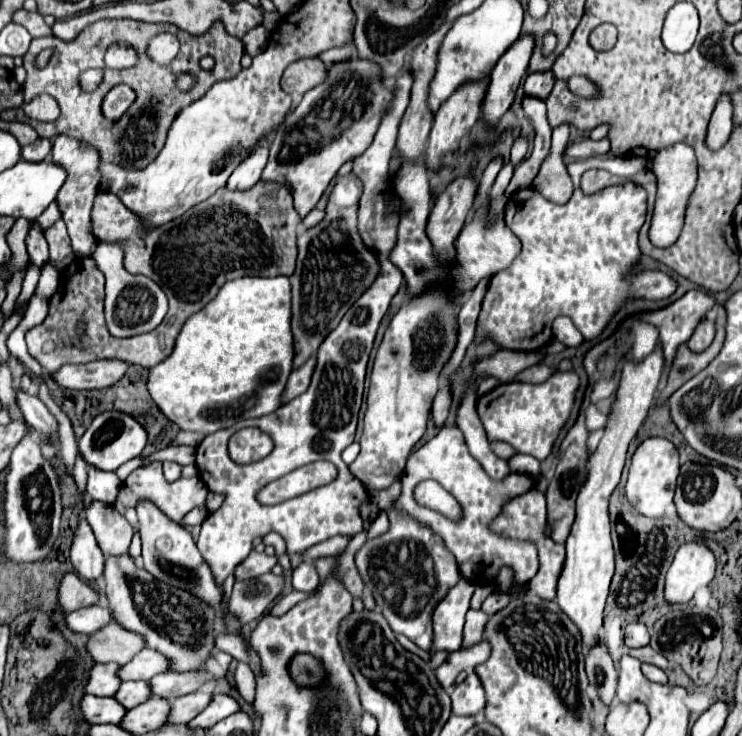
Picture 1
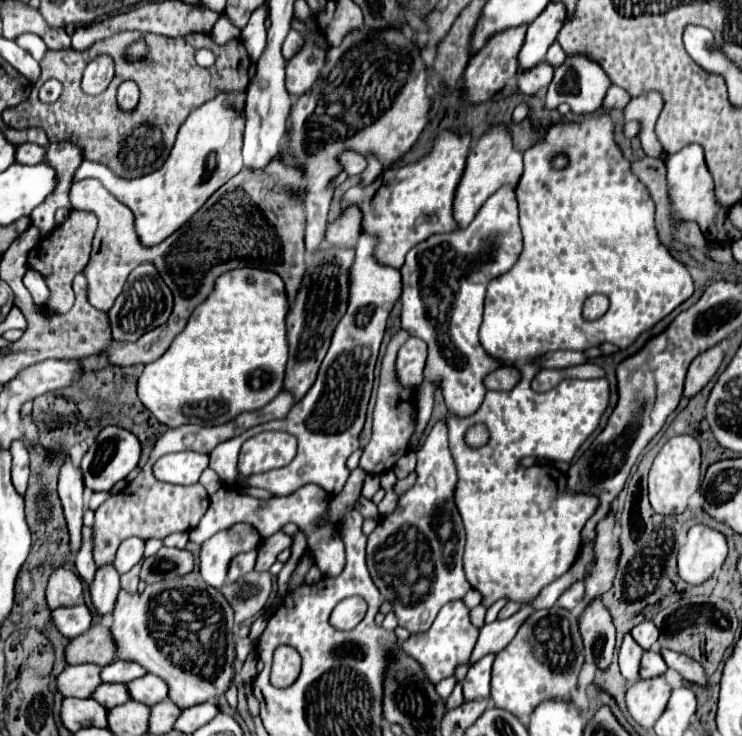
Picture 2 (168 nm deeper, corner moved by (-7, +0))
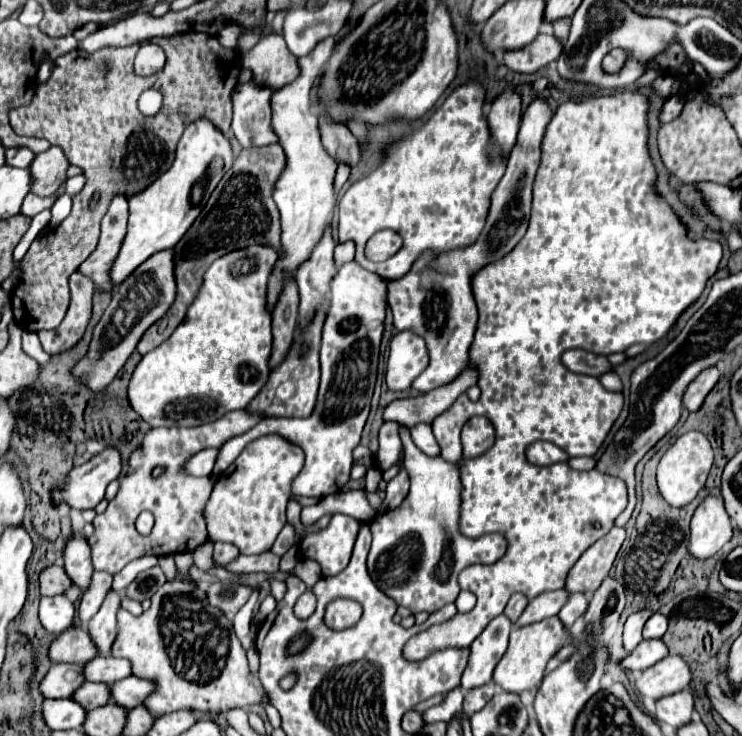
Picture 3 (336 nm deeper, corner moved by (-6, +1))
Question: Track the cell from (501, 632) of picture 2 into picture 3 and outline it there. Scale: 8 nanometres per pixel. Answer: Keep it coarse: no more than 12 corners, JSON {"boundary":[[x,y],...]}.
{"boundary":[[552,590],[530,600],[514,626],[556,616],[568,590]]}

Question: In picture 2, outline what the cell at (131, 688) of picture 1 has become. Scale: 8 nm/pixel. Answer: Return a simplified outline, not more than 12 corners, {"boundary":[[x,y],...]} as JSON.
{"boundary":[[107,685],[95,689],[105,709],[129,701],[127,685]]}

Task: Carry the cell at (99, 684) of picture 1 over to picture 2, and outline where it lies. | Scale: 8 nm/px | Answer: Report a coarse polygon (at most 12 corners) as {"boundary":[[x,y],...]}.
{"boundary":[[69,665],[57,681],[65,697],[91,697],[101,667]]}

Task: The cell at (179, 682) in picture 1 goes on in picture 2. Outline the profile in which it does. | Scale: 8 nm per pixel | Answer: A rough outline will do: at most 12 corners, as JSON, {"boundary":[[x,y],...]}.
{"boundary":[[145,675],[127,685],[131,699],[149,707],[167,699],[167,683]]}

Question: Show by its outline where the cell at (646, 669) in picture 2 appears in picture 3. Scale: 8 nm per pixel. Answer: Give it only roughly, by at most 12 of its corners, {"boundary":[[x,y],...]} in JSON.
{"boundary":[[660,638],[644,640],[624,658],[630,672],[646,670],[668,656]]}

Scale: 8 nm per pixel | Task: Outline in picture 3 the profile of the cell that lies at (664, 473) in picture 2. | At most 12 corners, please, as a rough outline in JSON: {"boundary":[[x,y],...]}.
{"boundary":[[680,436],[658,464],[672,506],[698,496],[714,464],[710,440]]}

